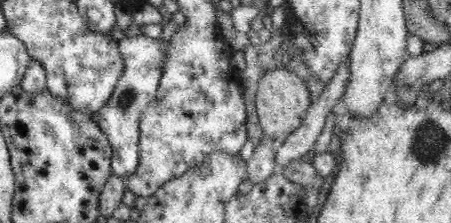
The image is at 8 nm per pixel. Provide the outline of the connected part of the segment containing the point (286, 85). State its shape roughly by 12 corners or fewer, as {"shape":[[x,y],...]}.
{"shape":[[283,67],[258,80],[264,136],[283,142],[309,110],[307,82]]}

